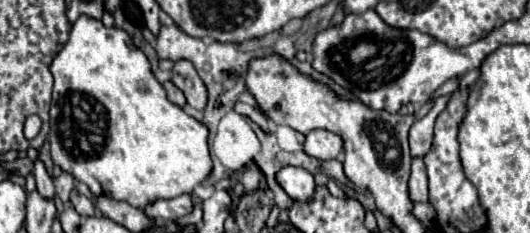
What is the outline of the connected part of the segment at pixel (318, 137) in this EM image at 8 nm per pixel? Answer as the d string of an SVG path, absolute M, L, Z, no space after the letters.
M316 129L316 131L310 131L306 135L304 151L308 155L316 157L316 159L322 159L322 161L336 159L344 151L344 141L336 133L330 133L330 131L324 131L324 129Z

